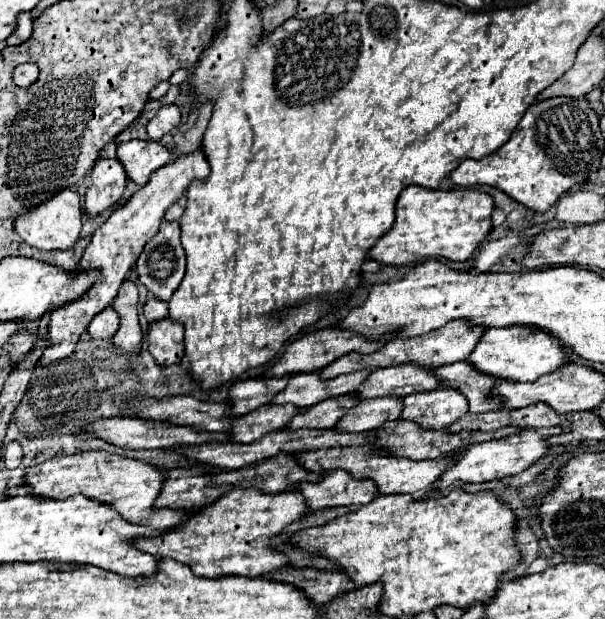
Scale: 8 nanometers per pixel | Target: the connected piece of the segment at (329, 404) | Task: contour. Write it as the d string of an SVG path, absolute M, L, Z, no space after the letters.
M337 396L337 398L327 398L311 408L301 410L289 424L287 428L333 428L335 422L355 404L359 404L357 396Z

